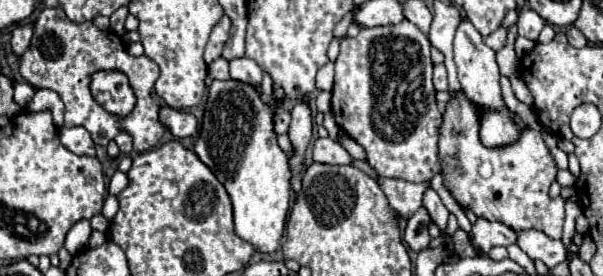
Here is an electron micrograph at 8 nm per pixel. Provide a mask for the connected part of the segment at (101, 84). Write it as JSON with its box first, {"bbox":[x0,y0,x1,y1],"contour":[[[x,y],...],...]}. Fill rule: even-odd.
{"bbox":[92,72,136,116],"contour":[[[96,72],[92,76],[92,94],[98,104],[102,104],[108,112],[126,116],[132,112],[136,104],[136,96],[128,78],[122,72]]]}

